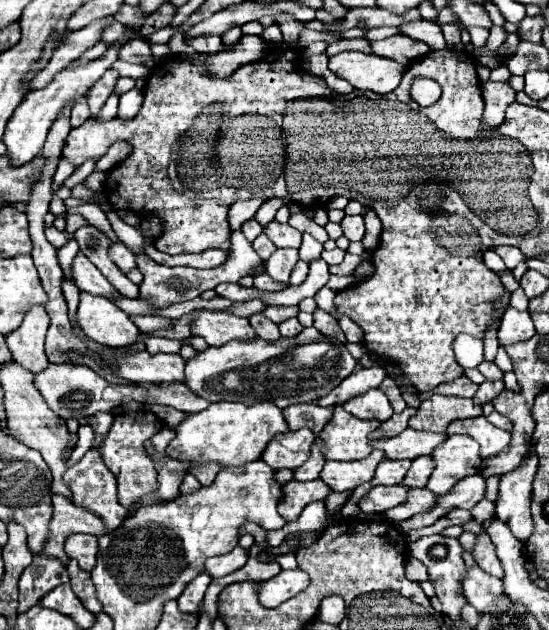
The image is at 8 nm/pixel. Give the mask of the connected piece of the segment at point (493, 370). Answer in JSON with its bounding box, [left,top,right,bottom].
[477,361,503,379]

